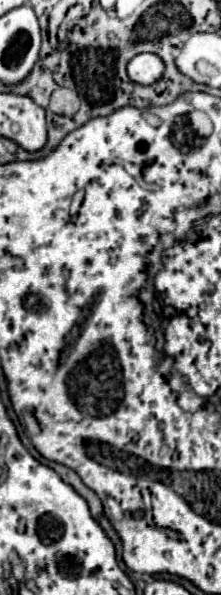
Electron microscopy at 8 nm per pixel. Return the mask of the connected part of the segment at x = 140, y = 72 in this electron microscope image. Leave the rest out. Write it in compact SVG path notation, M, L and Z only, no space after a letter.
M140 53L128 63L128 75L134 83L152 85L164 73L164 61L154 53Z

